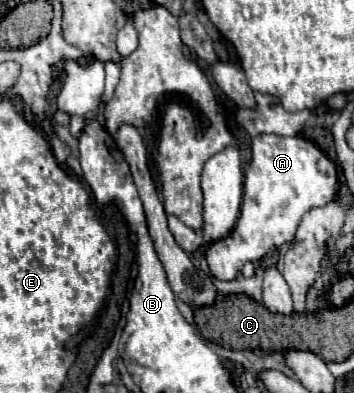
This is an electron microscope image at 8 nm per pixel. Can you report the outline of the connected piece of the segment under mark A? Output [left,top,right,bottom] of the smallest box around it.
[206,135,338,281]

